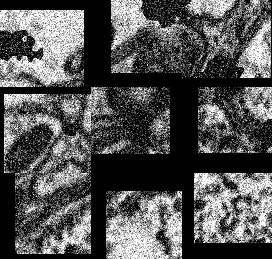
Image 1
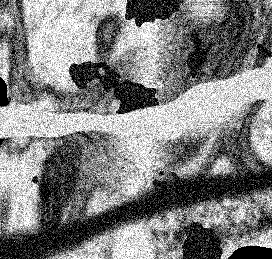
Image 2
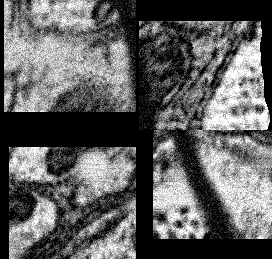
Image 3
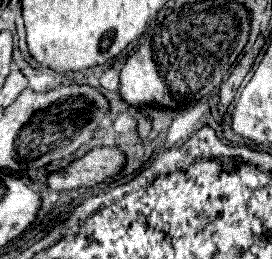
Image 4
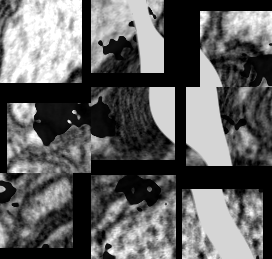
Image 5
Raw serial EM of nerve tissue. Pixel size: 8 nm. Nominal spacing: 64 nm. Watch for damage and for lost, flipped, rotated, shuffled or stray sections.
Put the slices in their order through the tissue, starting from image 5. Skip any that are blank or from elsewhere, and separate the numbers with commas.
5, 1, 3, 2, 4

